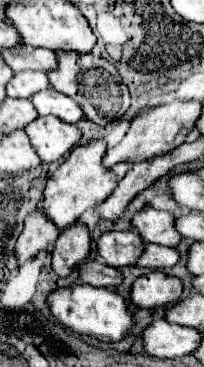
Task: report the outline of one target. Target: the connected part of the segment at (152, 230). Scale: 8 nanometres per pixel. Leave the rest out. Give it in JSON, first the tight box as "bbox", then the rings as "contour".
{"bbox":[133,208,183,246],"contour":[[[145,208],[143,212],[139,212],[139,216],[133,216],[133,226],[147,242],[161,246],[177,246],[183,238],[175,230],[175,216],[155,208]]]}

